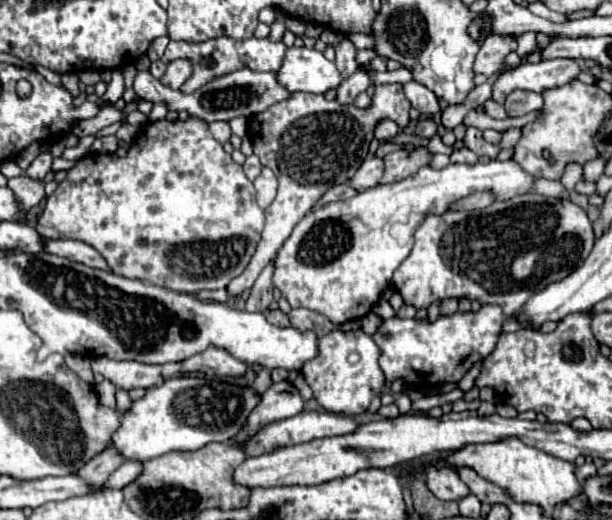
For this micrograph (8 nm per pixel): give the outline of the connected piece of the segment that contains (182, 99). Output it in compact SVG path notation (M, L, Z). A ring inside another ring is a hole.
M247 67L233 71L231 75L219 75L219 79L207 81L203 87L199 87L195 93L183 95L181 91L163 87L159 79L155 79L149 71L137 71L133 79L133 91L139 99L153 99L153 103L167 103L169 109L175 111L187 111L193 117L201 117L207 123L211 121L231 121L233 117L253 117L257 113L263 113L273 103L279 103L283 99L289 99L291 93L277 81L275 73L261 73L251 71Z

